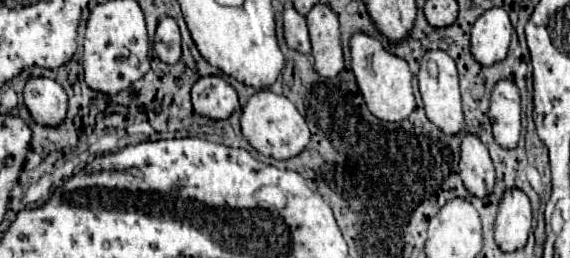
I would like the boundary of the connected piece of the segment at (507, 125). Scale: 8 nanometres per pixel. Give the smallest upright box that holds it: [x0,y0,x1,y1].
[489,82,521,150]

